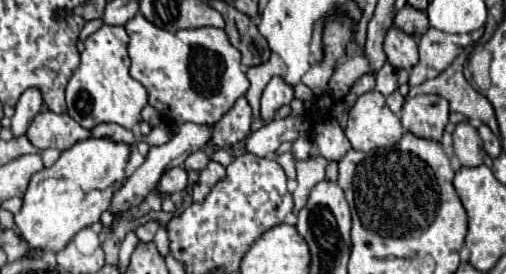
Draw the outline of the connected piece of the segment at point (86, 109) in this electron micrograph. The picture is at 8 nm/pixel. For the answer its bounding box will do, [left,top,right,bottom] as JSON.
[66,24,148,130]

